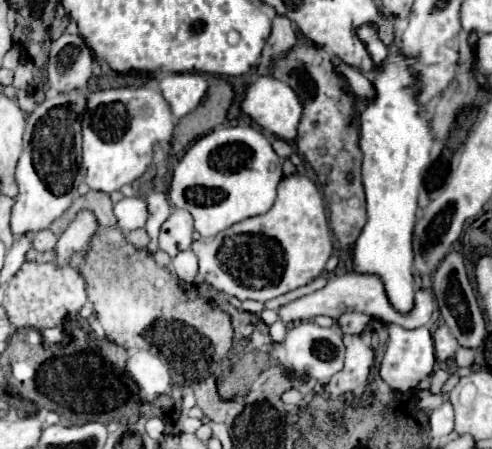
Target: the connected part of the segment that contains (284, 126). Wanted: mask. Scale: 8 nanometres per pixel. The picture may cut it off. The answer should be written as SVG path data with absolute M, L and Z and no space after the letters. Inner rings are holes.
M256 75L254 81L244 91L244 99L240 101L240 109L242 109L242 113L246 113L252 121L256 121L268 133L272 133L284 141L296 139L296 127L300 123L300 99L282 81L276 81L270 75Z

